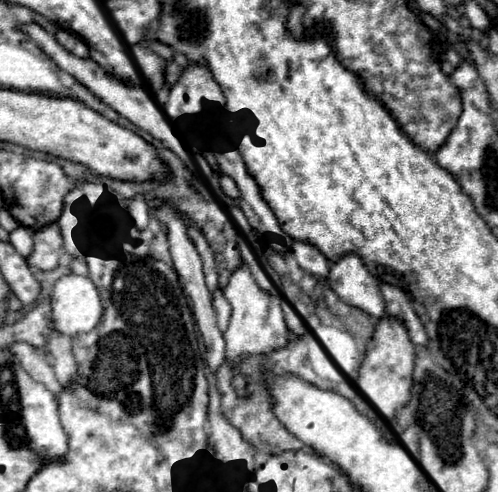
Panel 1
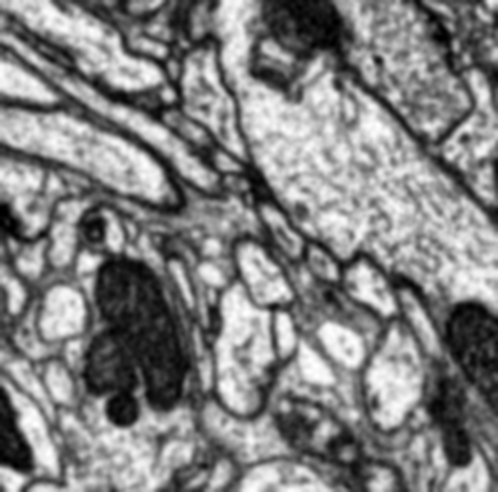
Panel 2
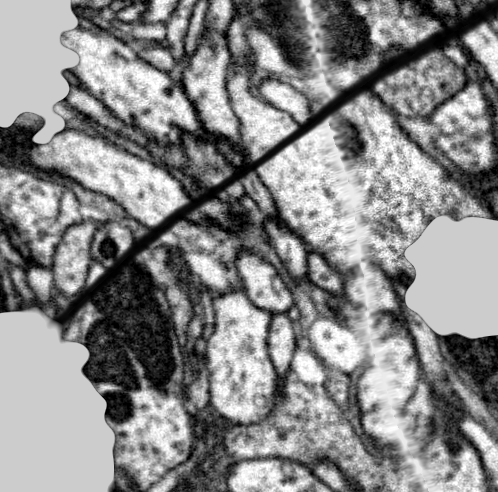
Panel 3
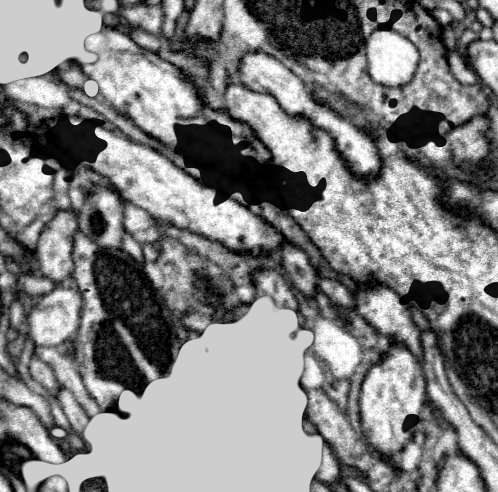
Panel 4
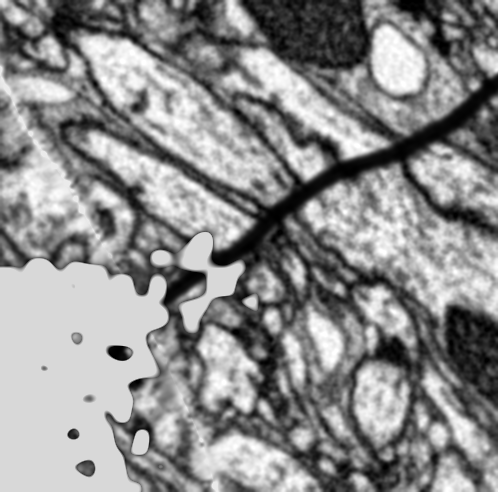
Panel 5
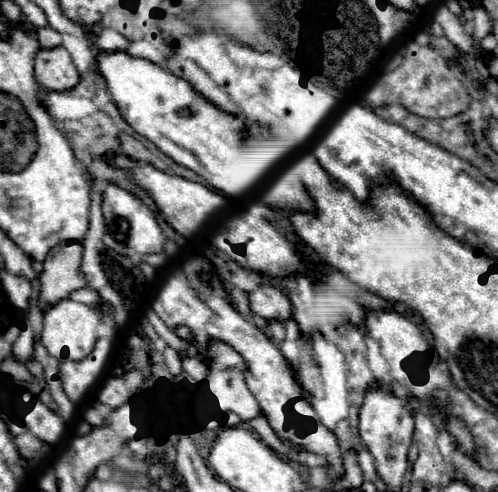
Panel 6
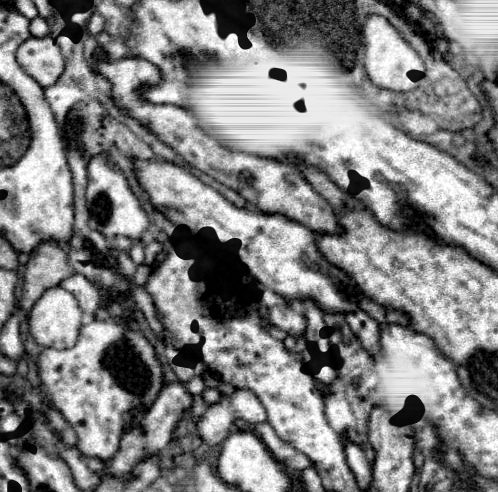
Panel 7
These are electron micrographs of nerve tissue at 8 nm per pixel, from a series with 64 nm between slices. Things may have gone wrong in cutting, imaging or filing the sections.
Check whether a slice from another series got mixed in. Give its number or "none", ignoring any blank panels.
none

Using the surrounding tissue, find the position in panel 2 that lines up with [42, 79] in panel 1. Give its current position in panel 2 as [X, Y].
[28, 88]

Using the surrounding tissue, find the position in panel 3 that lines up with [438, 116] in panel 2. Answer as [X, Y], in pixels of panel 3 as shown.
[425, 94]

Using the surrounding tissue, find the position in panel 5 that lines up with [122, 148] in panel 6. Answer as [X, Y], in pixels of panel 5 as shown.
[105, 132]

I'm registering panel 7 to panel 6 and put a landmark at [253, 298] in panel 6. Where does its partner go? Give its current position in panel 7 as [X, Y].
[267, 310]

